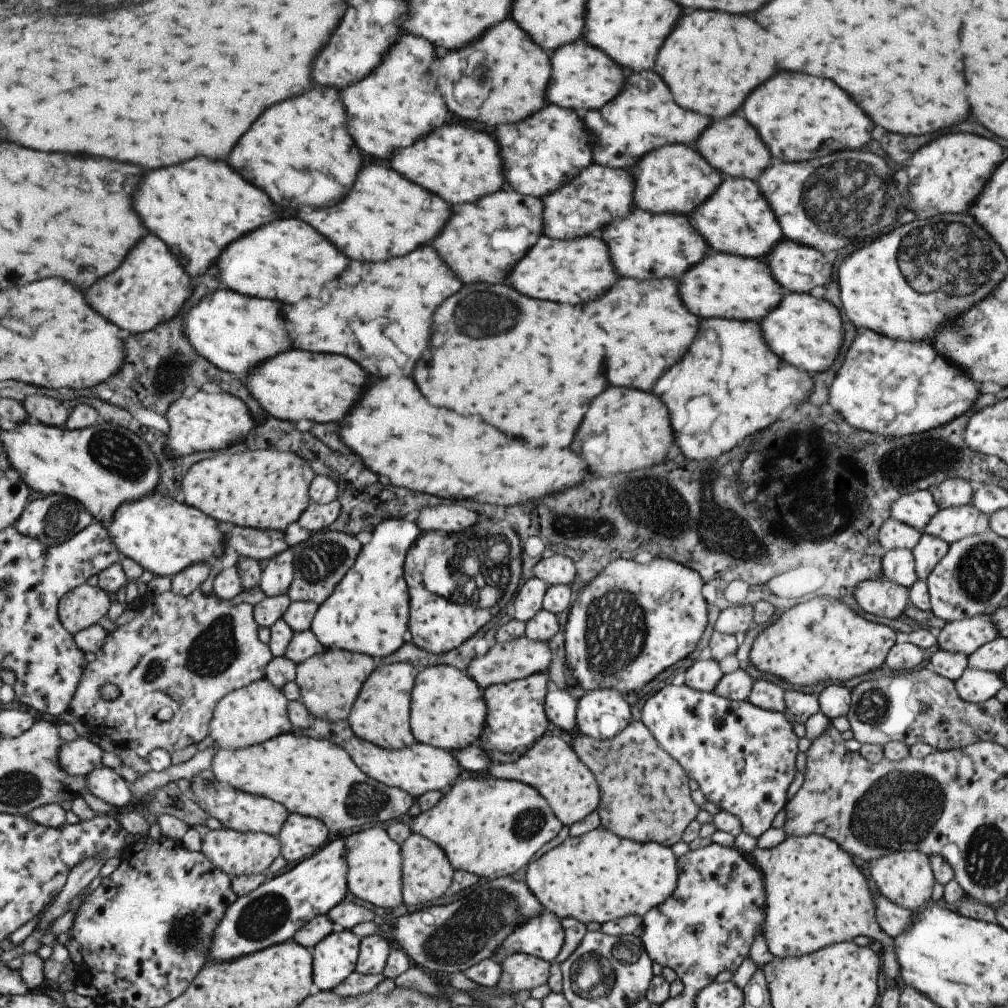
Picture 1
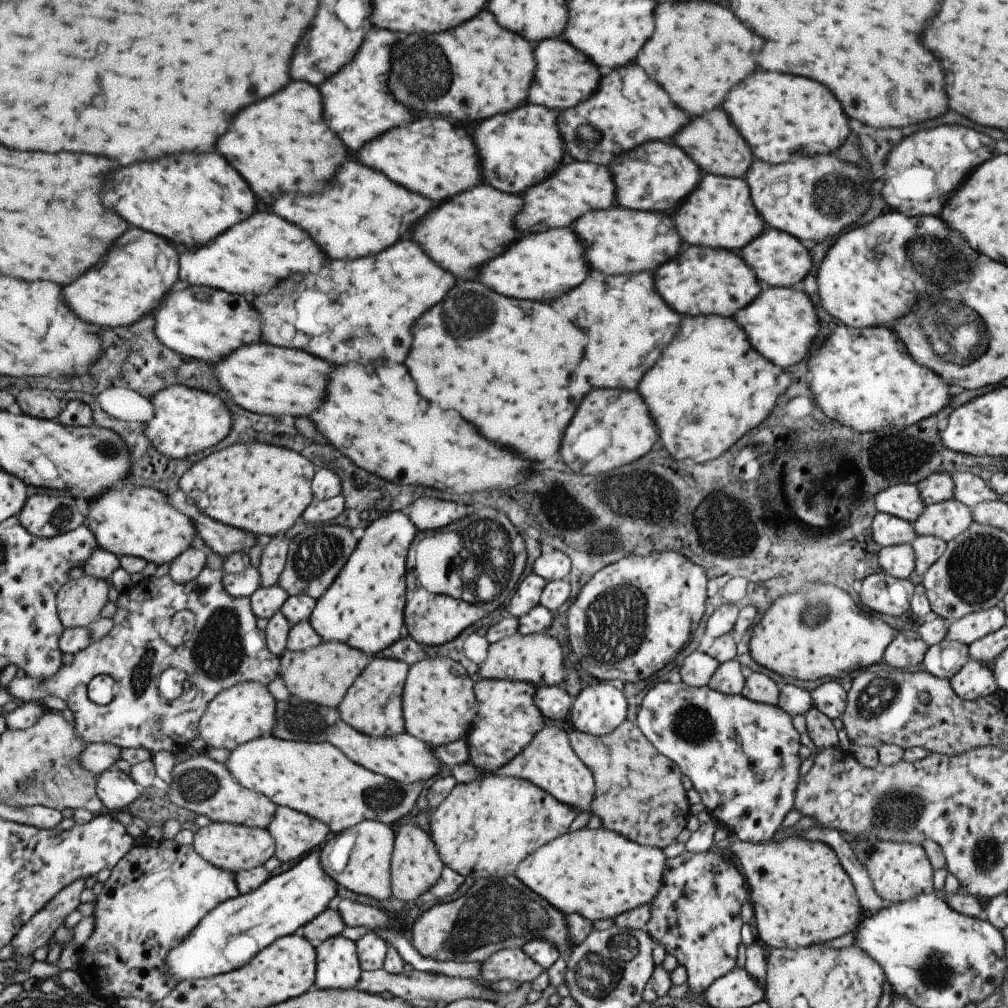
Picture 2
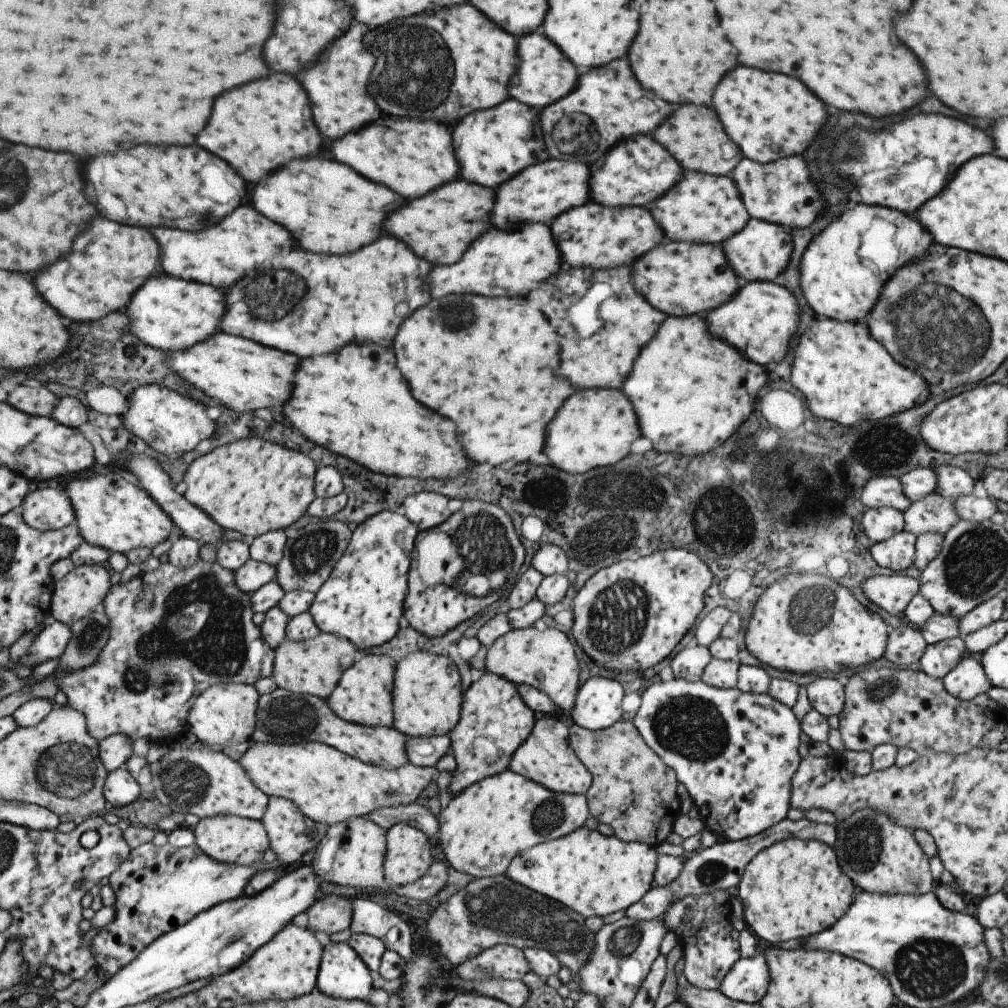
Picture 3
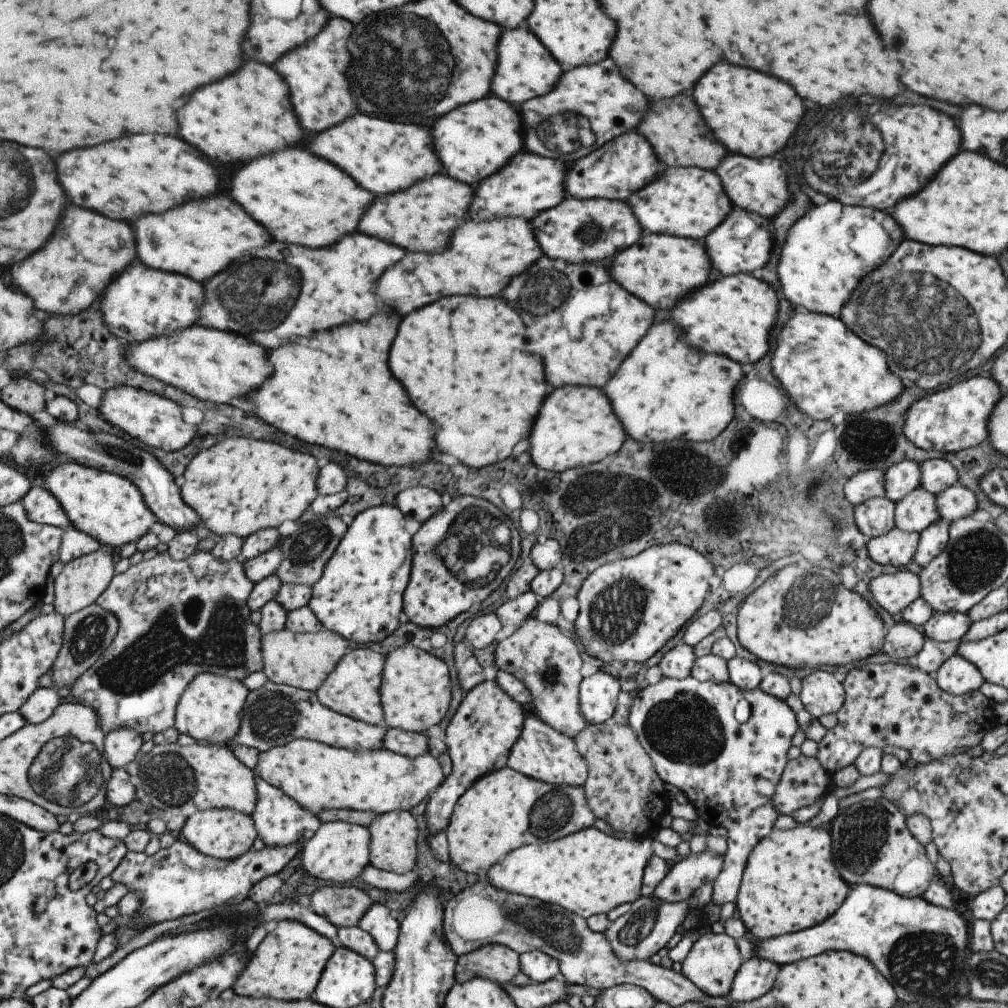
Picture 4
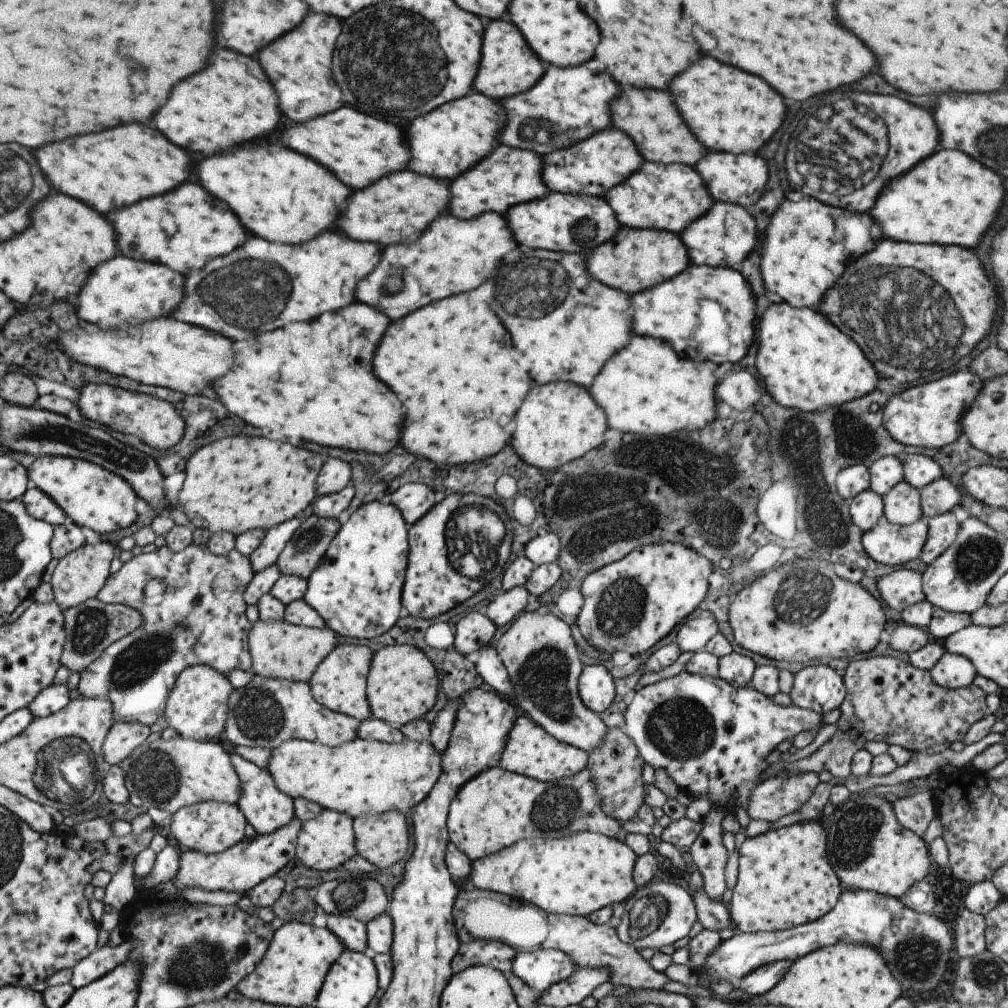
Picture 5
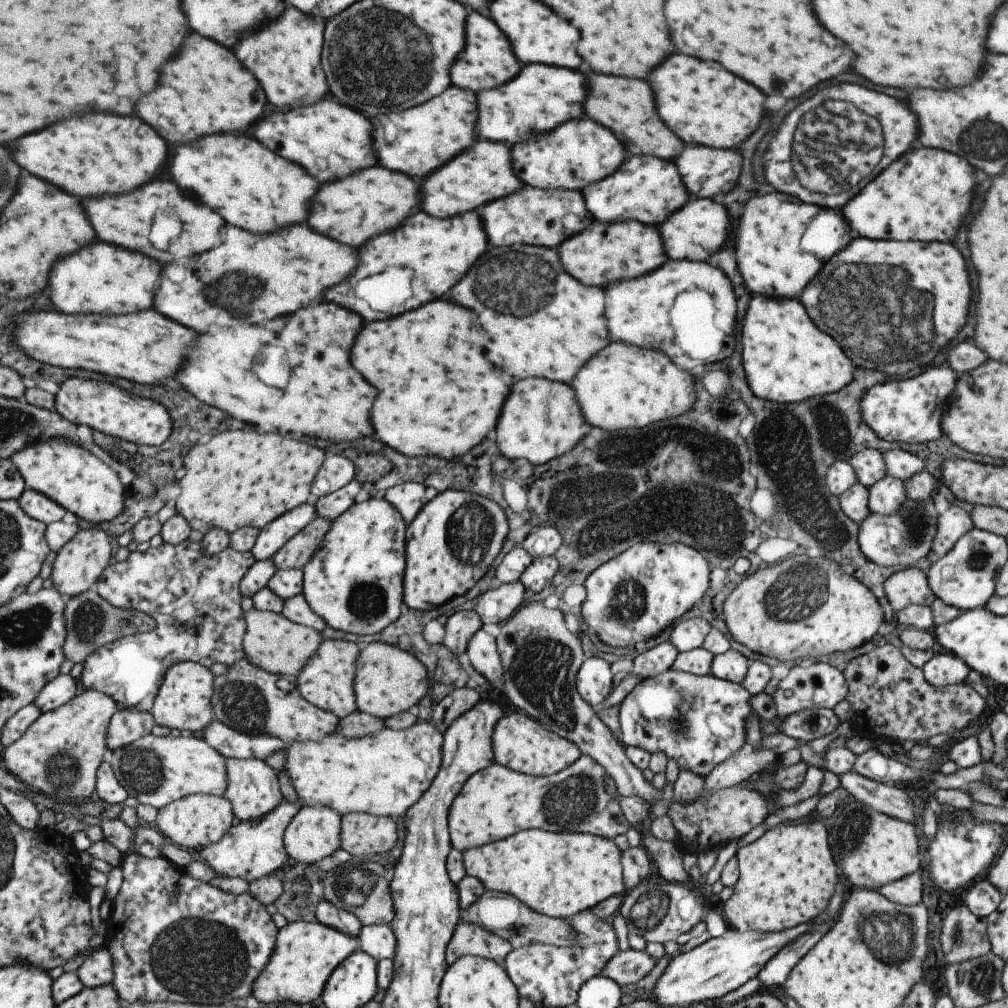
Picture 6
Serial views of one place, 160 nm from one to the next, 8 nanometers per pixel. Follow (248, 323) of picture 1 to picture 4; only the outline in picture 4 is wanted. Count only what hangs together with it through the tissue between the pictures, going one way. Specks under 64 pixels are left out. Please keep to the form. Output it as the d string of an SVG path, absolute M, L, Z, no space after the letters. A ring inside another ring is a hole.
M137 261L114 278L99 304L116 340L135 344L153 337L167 337L195 324L203 296L203 285L193 282L192 278L148 267Z

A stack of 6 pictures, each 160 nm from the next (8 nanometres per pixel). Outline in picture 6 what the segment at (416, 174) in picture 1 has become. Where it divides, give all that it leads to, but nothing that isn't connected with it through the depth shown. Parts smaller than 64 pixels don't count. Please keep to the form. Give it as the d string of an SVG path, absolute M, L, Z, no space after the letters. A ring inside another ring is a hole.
M323 100L307 108L297 108L289 112L269 114L253 126L253 138L259 140L275 154L303 166L317 182L329 182L345 178L361 168L377 164L371 150L371 124L363 114L347 106L337 106L333 100Z

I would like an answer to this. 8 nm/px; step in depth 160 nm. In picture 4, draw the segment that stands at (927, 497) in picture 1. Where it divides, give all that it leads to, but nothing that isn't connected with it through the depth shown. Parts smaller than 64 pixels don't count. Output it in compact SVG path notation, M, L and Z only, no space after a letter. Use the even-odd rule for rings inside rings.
M880 470L857 472L853 478L849 478L845 482L845 498L853 506L877 497L885 497L884 472Z

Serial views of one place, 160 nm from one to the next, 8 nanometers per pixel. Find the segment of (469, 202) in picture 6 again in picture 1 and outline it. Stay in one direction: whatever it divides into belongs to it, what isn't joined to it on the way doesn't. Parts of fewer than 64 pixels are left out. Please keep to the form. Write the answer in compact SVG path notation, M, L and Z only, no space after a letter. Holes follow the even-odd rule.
M591 163L554 193L541 198L542 234L552 239L569 240L600 231L614 219L627 217L633 210L634 178L631 172Z

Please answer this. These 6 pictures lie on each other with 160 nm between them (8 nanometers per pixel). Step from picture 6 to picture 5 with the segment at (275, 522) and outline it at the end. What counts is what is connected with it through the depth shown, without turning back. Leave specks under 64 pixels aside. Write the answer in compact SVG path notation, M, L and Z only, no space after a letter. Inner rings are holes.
M295 516L279 523L279 526L272 526L265 531L259 546L248 556L251 570L254 573L265 570L268 566L275 564L279 553L283 550L287 540L297 530L297 526L299 526L303 516Z

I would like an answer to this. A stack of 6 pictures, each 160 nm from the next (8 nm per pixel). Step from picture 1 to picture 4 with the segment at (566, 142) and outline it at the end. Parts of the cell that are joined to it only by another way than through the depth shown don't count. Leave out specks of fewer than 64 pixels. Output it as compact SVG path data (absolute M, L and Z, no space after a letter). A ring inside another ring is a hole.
M489 94L478 101L459 105L451 114L443 115L433 124L432 147L444 173L475 188L477 182L496 173L523 150L518 106Z

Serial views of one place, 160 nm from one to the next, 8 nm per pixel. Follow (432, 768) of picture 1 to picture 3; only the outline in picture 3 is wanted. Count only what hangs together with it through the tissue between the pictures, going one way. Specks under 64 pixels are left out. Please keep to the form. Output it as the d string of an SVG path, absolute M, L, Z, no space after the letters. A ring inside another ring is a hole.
M278 687L257 698L255 728L249 736L249 742L293 745L310 741L331 746L360 762L382 768L397 768L408 763L405 756L405 737L393 728L365 727L346 722L327 707L325 700L307 694L294 694Z

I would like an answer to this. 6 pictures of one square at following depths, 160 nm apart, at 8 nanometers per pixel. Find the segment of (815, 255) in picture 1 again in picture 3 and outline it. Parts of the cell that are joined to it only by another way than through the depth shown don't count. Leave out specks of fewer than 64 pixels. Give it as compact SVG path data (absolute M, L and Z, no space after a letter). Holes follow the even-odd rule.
M749 218L737 234L721 242L721 250L729 268L741 282L755 282L755 280L774 282L778 281L779 275L789 262L792 249L789 233L789 230L781 225Z

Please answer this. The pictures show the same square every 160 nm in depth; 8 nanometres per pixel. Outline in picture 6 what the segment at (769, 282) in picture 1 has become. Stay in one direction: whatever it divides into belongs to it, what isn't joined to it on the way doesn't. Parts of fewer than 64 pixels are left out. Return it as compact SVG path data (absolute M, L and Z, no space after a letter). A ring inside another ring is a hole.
M637 221L592 223L579 234L565 239L557 248L562 269L584 285L606 287L619 281L633 280L657 270L667 260L660 232L653 225Z

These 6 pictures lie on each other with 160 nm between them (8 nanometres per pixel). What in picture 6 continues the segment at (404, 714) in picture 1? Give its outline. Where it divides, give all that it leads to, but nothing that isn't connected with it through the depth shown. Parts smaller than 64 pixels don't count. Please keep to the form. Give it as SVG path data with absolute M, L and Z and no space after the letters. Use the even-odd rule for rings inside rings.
M325 636L319 648L307 659L296 676L296 689L313 706L342 719L358 710L354 697L354 672L360 648L349 641L340 641Z

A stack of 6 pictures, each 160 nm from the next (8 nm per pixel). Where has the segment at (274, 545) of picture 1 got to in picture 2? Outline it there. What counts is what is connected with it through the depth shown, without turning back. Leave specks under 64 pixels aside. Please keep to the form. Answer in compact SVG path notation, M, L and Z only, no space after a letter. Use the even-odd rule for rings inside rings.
M201 512L197 518L191 520L199 538L223 559L239 551L247 553L256 543L256 536L250 532L221 524Z

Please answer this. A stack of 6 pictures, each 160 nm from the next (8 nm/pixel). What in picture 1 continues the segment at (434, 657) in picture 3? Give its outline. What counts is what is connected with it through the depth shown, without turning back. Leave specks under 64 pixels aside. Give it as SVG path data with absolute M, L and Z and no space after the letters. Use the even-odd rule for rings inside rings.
M451 665L422 668L410 692L410 731L417 743L458 752L476 744L486 717L486 704L477 683L464 671Z

